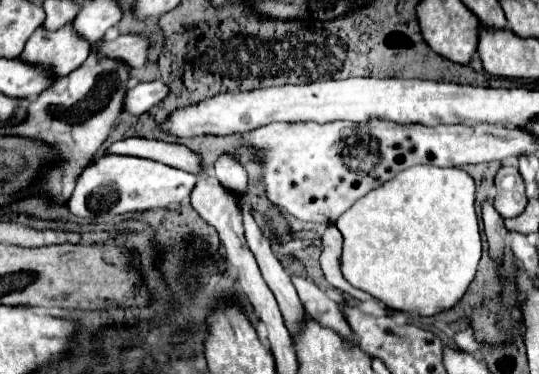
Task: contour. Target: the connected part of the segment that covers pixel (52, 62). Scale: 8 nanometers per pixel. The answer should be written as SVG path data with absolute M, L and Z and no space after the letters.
M71 24L55 32L37 28L27 40L19 60L25 64L47 66L53 78L61 78L77 70L87 60L89 48L91 44L87 44L83 38L77 38Z

